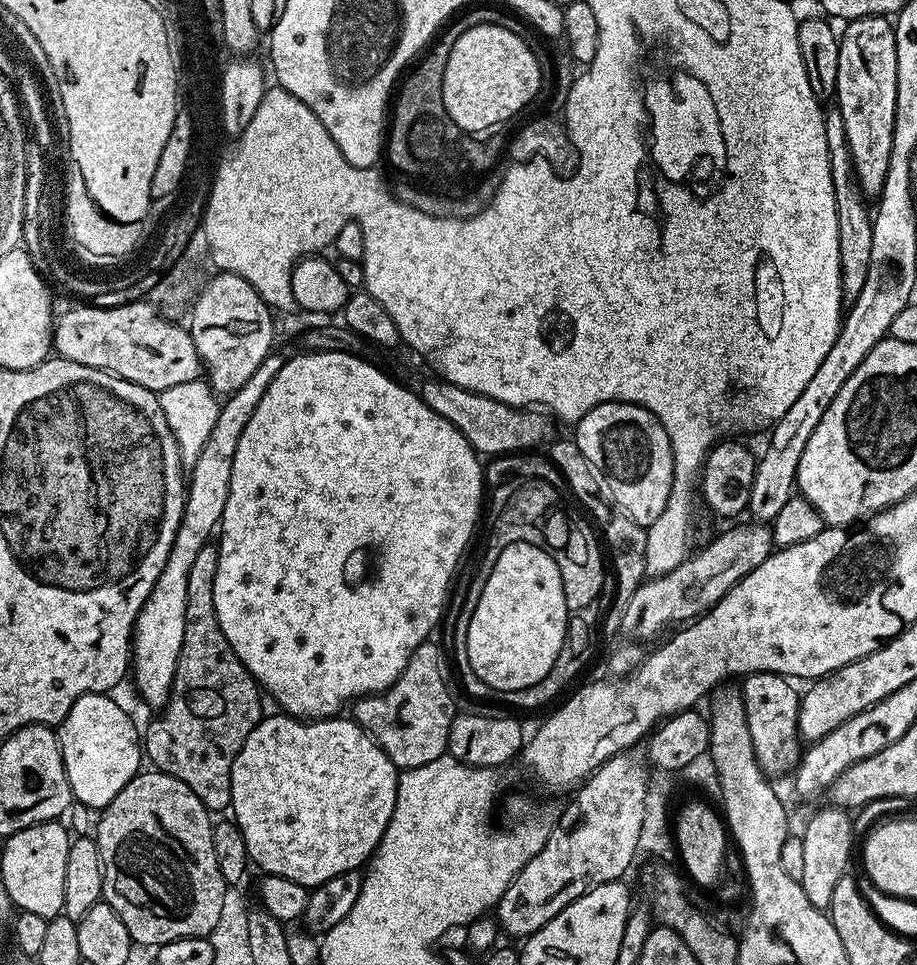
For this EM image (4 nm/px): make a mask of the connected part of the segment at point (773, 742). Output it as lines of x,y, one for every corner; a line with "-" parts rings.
753,672
742,680
744,705
746,706
746,726
750,726
750,742
756,755
757,766
769,778
784,776
800,763
802,737
798,718
800,717
801,693
789,677
773,672

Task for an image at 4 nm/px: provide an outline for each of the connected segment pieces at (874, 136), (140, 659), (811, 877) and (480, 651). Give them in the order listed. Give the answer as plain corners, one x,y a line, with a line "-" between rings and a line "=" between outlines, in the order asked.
867,16
849,21
845,25
845,32
841,33
839,58
838,58
838,78
836,79
836,95
834,97
835,107
842,114
842,122
846,126
846,140
848,149
850,150
850,158
854,162
854,170
856,171
856,180
860,183
860,188
864,191
865,197
879,197
882,186
886,182
886,170
890,166
890,154
894,146
894,114
898,106
898,66
897,66
897,42
896,32
893,23
885,16
=
273,350
267,358
220,404
220,413
214,430
210,430
210,438
206,438
206,446
202,446
202,454
198,462
190,466
192,477
186,480
184,497
184,513
176,531
170,554
166,558
166,566
154,582
154,590
146,598
142,610
136,619
134,629
134,676
136,672
136,688
140,696
155,710
163,709
172,693
174,670
178,666
178,654
182,650
182,634
186,630
186,578
190,574
190,566
194,566
194,558
202,546
209,543
208,536
217,531
220,519
226,510
226,498
230,498
230,473
234,467
234,454
238,450
238,438
242,438
242,430
246,430
246,422
250,422
250,414
258,410
258,402
262,402
262,394
266,394
266,386
274,382
278,370
282,370
285,357
=
827,806
816,812
802,829
804,841
804,869
799,880
806,898
816,908
826,910
830,906
830,897
834,895
834,886
849,871
848,859
852,856
852,836
854,837
854,820
845,809
839,806
=
523,546
508,548
508,552
500,556
500,564
496,564
496,572
492,572
488,588
484,588
484,600
480,600
480,608
474,609
470,618
468,632
469,664
485,689
492,691
493,688
496,692
511,694
542,682
542,678
550,674
550,666
554,666
554,658
558,658
558,650
562,650
570,615
564,609
564,596
560,596
560,576
556,576
552,559
549,551
541,554
536,552
536,548

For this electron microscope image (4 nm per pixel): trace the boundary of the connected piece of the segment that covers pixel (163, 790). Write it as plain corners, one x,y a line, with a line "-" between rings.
141,770
99,813
94,839
100,851
103,903
109,904
126,922
126,930
137,945
159,946
178,938
208,936
221,917
225,890
218,858
214,858
213,817
208,807
186,786
165,772

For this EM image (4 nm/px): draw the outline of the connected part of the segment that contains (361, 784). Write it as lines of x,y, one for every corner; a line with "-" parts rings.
287,714
279,715
265,715
261,719
260,725
250,734
250,738
246,738
242,750
238,750
238,758
234,758
234,766
232,767
230,812
233,812
231,815
234,817
234,823
242,830
242,838
246,838
249,861
255,867
257,864
261,868
259,870
261,873
290,878
290,882
298,882
303,888
311,890
322,882
330,882
330,878
338,878
338,874
357,871
375,853
382,834
390,822
390,814
394,814
398,769
394,762
390,762
386,753
377,746
375,740
366,735
351,718
345,718
345,720
340,720
341,718
302,720

